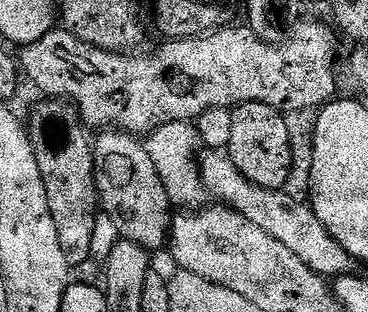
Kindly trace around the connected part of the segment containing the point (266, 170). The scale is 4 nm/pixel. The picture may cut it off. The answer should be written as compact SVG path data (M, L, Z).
M244 103L232 109L232 143L228 150L232 163L252 183L265 189L286 189L294 169L294 141L290 138L287 114L268 103Z

